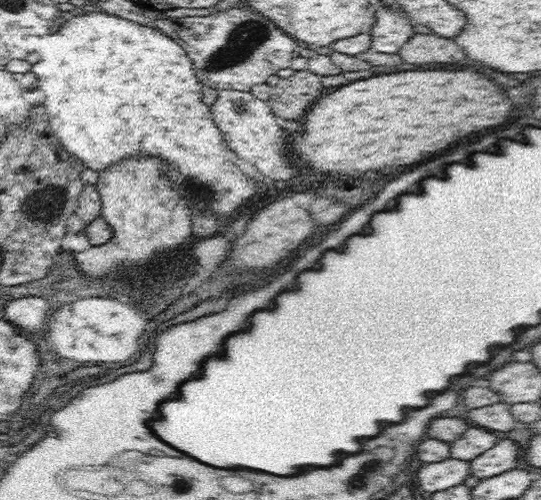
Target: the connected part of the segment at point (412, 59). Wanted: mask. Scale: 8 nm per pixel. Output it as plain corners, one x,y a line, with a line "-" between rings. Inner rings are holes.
414,33
398,54
410,64
456,64
466,58
466,52
454,40
433,33

